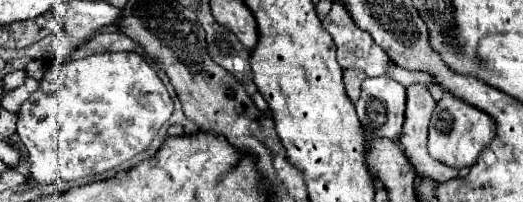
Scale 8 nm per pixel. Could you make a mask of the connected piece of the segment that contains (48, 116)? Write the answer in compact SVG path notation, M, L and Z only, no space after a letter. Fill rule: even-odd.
M100 52L94 56L80 58L80 60L70 60L70 62L62 64L60 68L58 68L58 64L50 66L46 70L44 78L38 82L38 90L22 104L20 114L18 114L16 132L18 132L18 138L22 140L22 144L26 146L26 162L30 164L30 178L36 184L52 184L56 180L76 180L76 178L86 178L86 176L98 176L98 174L118 168L126 160L132 160L134 156L142 154L150 146L150 142L154 140L158 130L164 126L164 122L168 122L172 112L174 112L174 102L172 102L164 82L158 78L154 68L144 60L144 56L140 56L138 52Z

